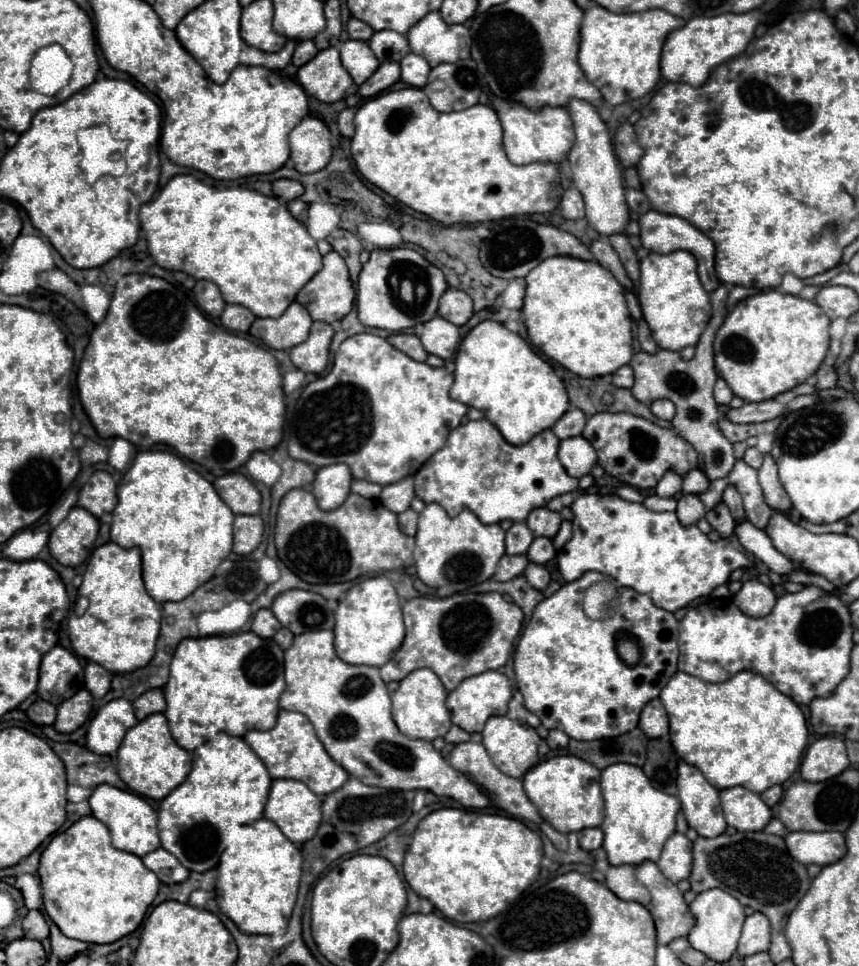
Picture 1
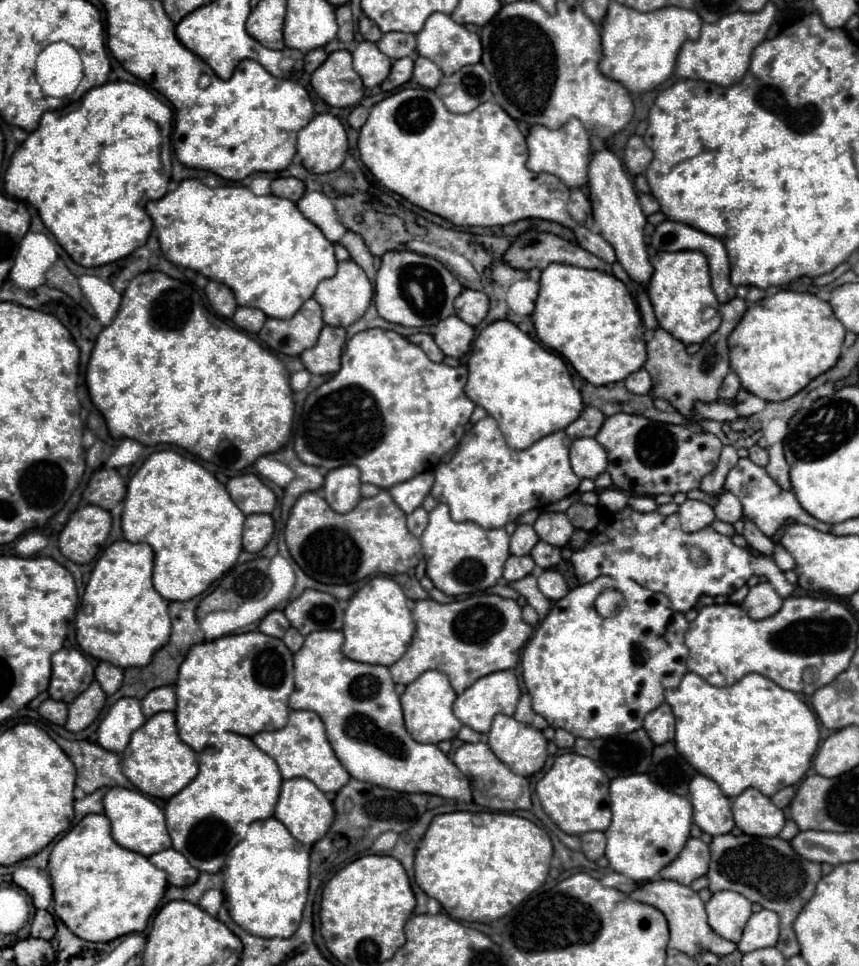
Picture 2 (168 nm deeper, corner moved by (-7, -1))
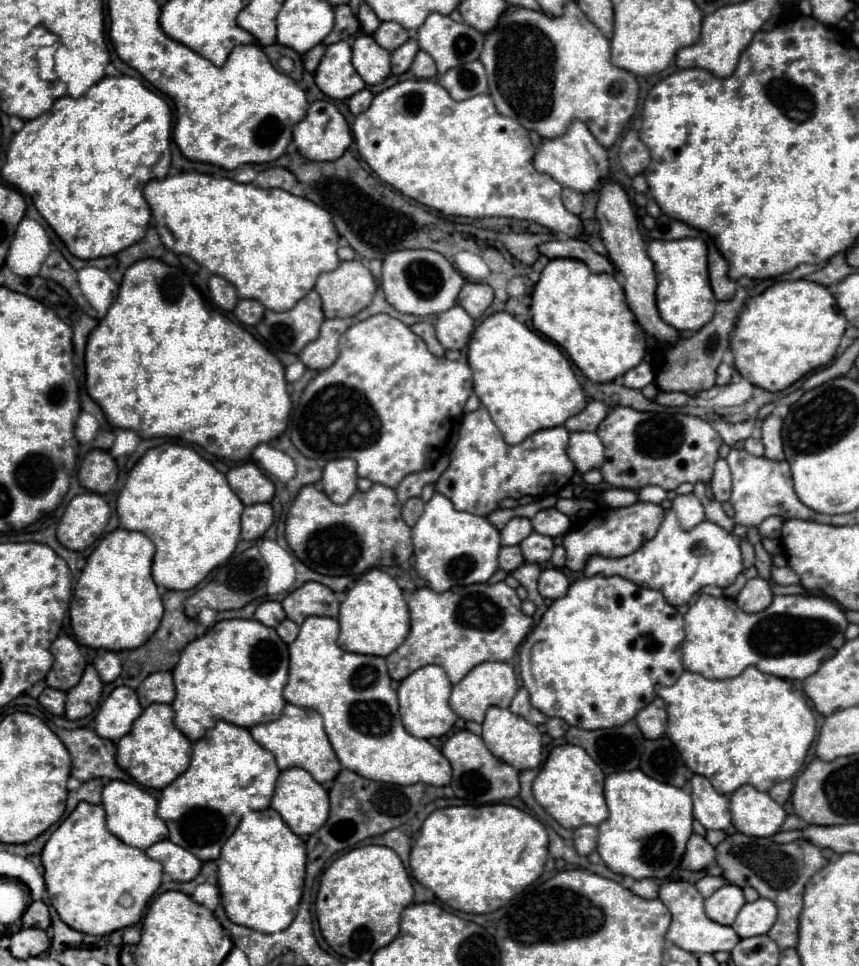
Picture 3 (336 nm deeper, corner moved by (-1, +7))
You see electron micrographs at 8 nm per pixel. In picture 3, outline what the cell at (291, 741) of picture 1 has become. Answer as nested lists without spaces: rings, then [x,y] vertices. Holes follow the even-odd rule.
[[[286,703],[286,708],[282,712],[282,716],[274,722],[268,724],[256,724],[254,728],[250,728],[250,734],[254,736],[254,740],[264,746],[266,750],[270,750],[278,762],[280,770],[286,770],[290,766],[302,766],[304,770],[308,770],[312,774],[312,778],[316,782],[332,782],[342,764],[338,762],[332,744],[324,732],[324,724],[322,724],[322,716],[316,710],[310,708],[300,708],[294,704]]]

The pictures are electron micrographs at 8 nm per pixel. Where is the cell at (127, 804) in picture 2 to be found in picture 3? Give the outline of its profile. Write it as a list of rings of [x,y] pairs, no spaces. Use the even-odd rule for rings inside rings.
[[[122,780],[108,782],[102,792],[102,806],[106,810],[108,830],[114,836],[118,836],[124,844],[142,850],[146,850],[146,846],[152,846],[154,842],[160,842],[162,838],[168,838],[166,824],[162,822],[162,818],[158,818],[158,814],[154,814],[154,802],[156,798],[152,794],[148,794],[146,790],[142,790],[132,782],[122,782]]]

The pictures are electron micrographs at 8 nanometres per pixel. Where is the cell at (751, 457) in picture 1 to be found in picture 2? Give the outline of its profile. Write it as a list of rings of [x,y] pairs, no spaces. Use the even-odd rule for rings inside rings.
[[[758,444],[750,448],[750,460],[758,466],[766,466],[768,464],[768,450],[766,448],[760,448]]]

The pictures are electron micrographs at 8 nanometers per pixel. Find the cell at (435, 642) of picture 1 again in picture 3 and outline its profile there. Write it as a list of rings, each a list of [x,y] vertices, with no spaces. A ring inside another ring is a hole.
[[[506,582],[468,586],[460,592],[434,592],[430,588],[414,590],[408,600],[412,630],[404,644],[386,658],[390,676],[394,680],[404,680],[414,670],[436,664],[446,670],[452,684],[458,684],[482,662],[510,660],[532,628],[532,616],[526,616],[520,606],[522,600]]]

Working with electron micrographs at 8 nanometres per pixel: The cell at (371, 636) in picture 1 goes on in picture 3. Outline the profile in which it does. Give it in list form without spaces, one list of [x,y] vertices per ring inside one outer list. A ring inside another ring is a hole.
[[[372,568],[366,574],[362,574],[356,580],[354,588],[346,592],[346,598],[340,604],[338,622],[338,646],[342,646],[346,652],[356,654],[388,656],[406,640],[410,632],[410,614],[402,590],[396,584],[396,580],[380,568]]]

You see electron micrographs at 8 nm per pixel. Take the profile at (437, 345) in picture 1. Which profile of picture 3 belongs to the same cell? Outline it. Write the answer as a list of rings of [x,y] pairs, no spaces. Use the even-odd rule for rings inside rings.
[[[454,306],[436,316],[436,336],[446,350],[462,350],[472,330],[474,318],[470,318],[462,306]]]

